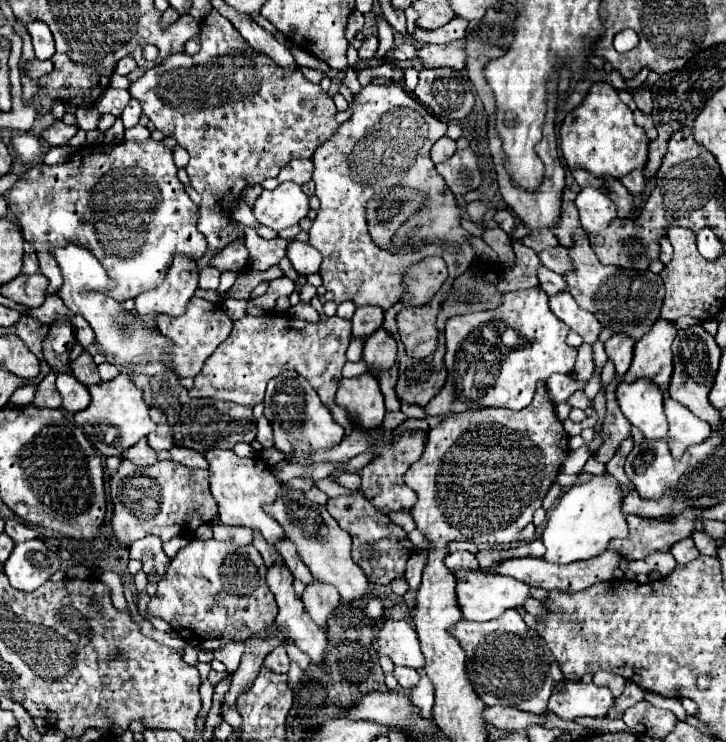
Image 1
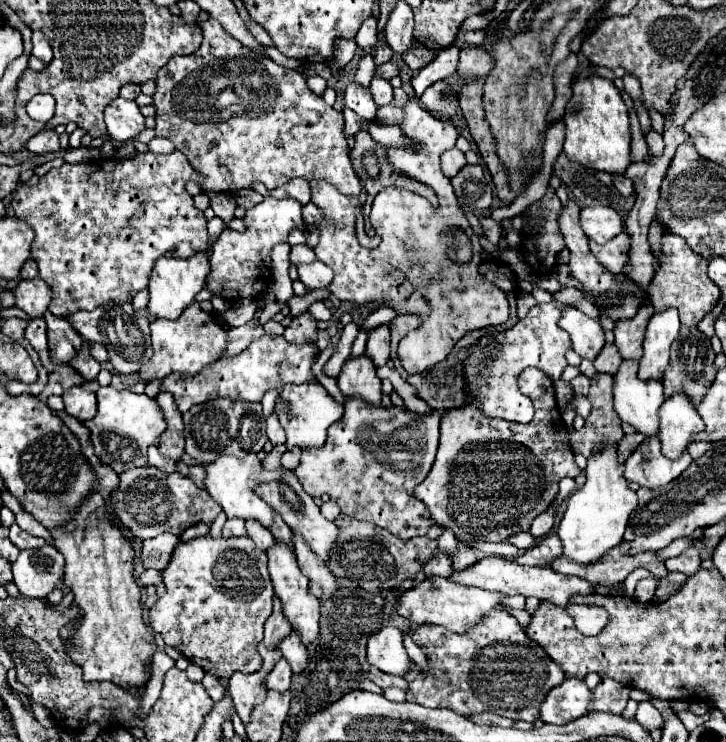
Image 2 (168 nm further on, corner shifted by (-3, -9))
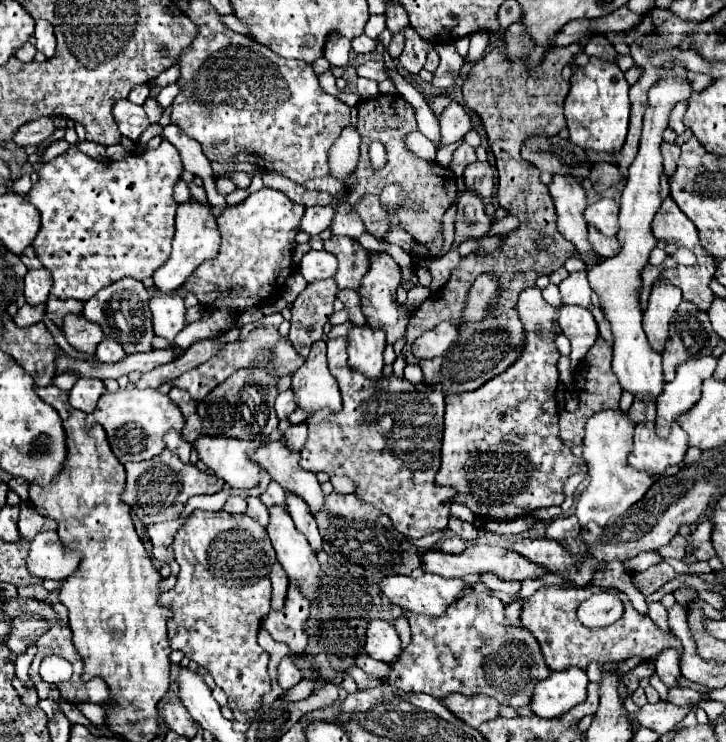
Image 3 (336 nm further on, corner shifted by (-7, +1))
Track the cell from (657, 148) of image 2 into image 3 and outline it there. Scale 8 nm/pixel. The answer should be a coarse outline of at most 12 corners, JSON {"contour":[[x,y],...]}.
{"contour":[[662,140],[664,172],[670,178],[676,170],[680,146]]}

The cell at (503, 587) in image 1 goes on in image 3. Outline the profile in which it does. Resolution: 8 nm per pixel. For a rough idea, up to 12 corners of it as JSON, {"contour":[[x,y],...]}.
{"contour":[[438,574],[388,576],[380,588],[406,612],[444,616],[468,584]]}

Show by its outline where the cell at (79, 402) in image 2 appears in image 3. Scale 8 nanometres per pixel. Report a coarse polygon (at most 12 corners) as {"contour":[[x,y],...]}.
{"contour":[[78,378],[70,406],[90,414],[106,388],[98,378]]}

